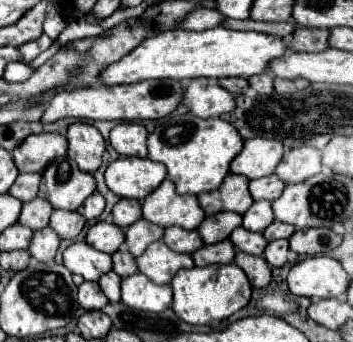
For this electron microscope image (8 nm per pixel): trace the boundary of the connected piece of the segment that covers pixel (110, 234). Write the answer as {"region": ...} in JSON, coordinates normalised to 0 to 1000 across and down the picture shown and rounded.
{"region":[[[272,649],[244,684],[244,708],[283,737],[323,743],[351,713],[351,673],[312,649]]]}

